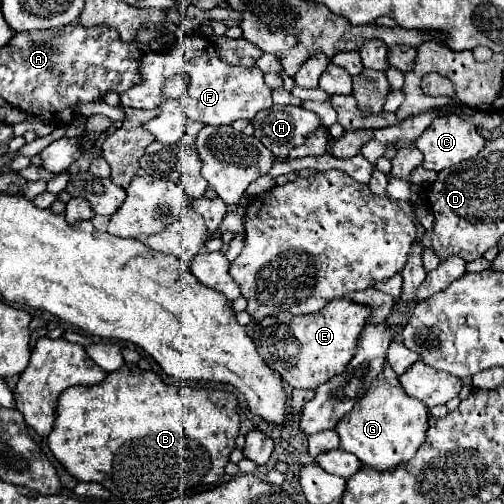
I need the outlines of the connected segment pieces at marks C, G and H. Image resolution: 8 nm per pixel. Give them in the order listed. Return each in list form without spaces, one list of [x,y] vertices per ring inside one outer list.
[[[445,115],[445,117],[433,119],[429,129],[423,131],[421,139],[417,139],[415,145],[423,153],[423,167],[431,169],[431,171],[441,171],[445,167],[457,165],[457,163],[477,155],[477,151],[481,151],[481,147],[485,145],[485,139],[477,133],[475,125],[469,121],[469,117]]]
[[[385,365],[383,373],[355,403],[353,411],[349,411],[349,415],[345,415],[337,423],[335,431],[339,433],[341,439],[339,449],[357,455],[363,467],[383,473],[393,471],[399,465],[407,463],[417,453],[419,445],[425,441],[427,417],[429,411],[423,407],[423,403],[405,395],[395,371],[389,365]]]
[[[273,105],[269,111],[259,111],[255,119],[251,121],[255,127],[253,137],[257,137],[275,157],[287,157],[289,151],[301,143],[305,143],[307,135],[317,129],[319,117],[313,111],[307,111],[303,107],[293,107],[293,105]]]

